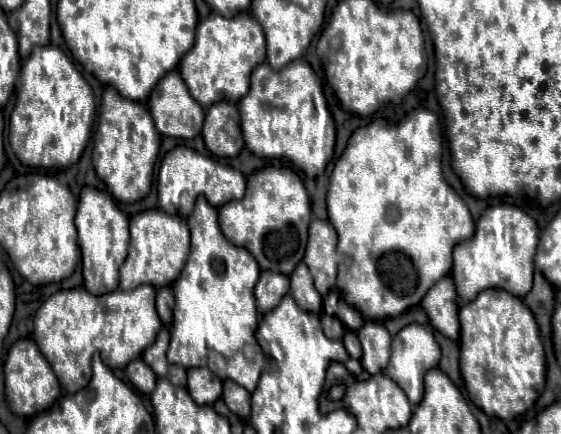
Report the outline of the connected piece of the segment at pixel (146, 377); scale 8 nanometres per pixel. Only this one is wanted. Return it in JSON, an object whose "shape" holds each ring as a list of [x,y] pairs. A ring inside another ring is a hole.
{"shape":[[[136,358],[126,366],[126,376],[128,380],[144,394],[150,394],[152,388],[156,386],[156,374],[152,372],[152,368],[148,368],[148,364],[144,364],[144,360]]]}

